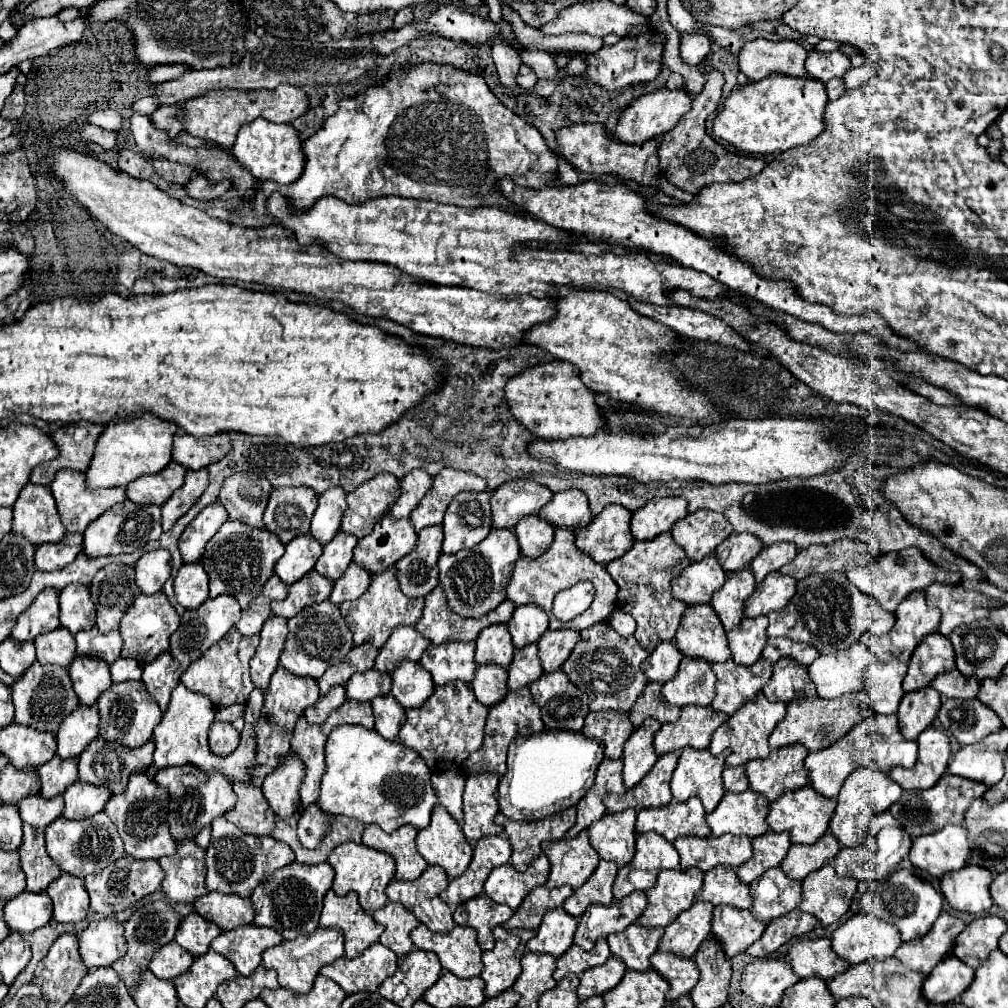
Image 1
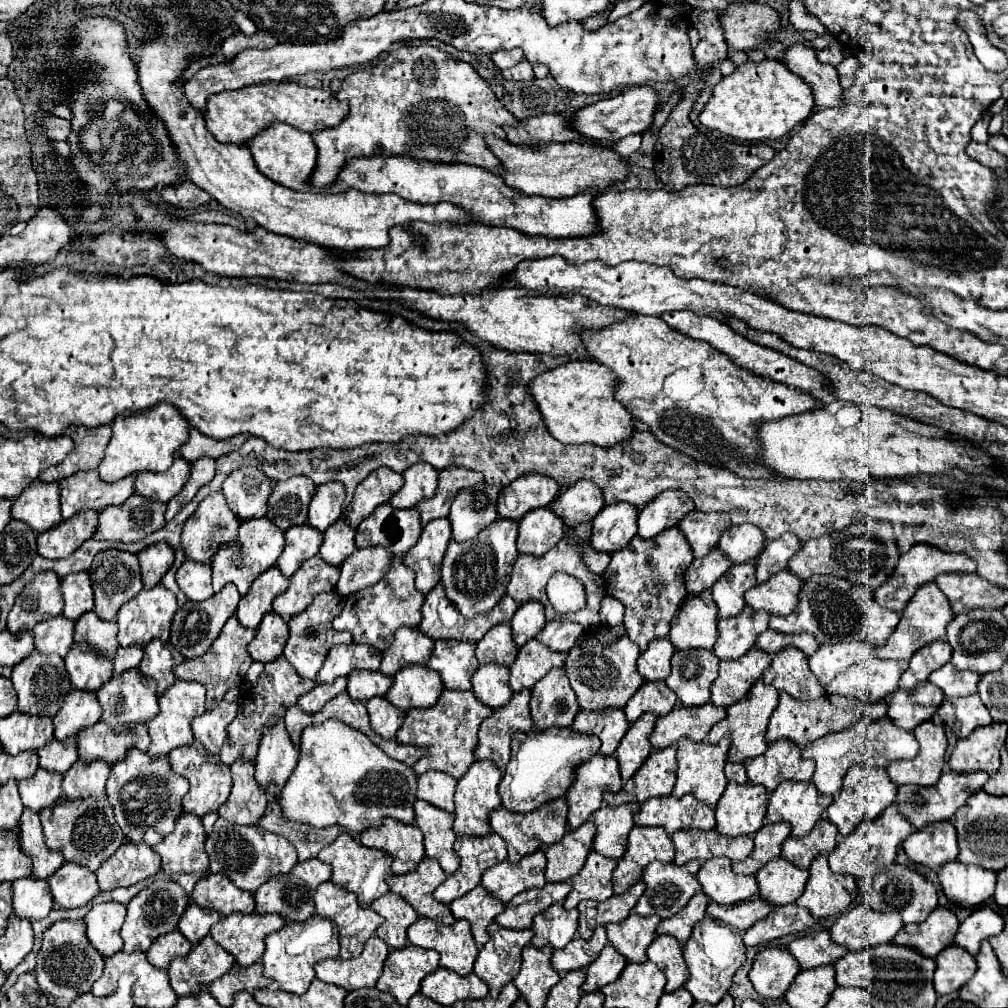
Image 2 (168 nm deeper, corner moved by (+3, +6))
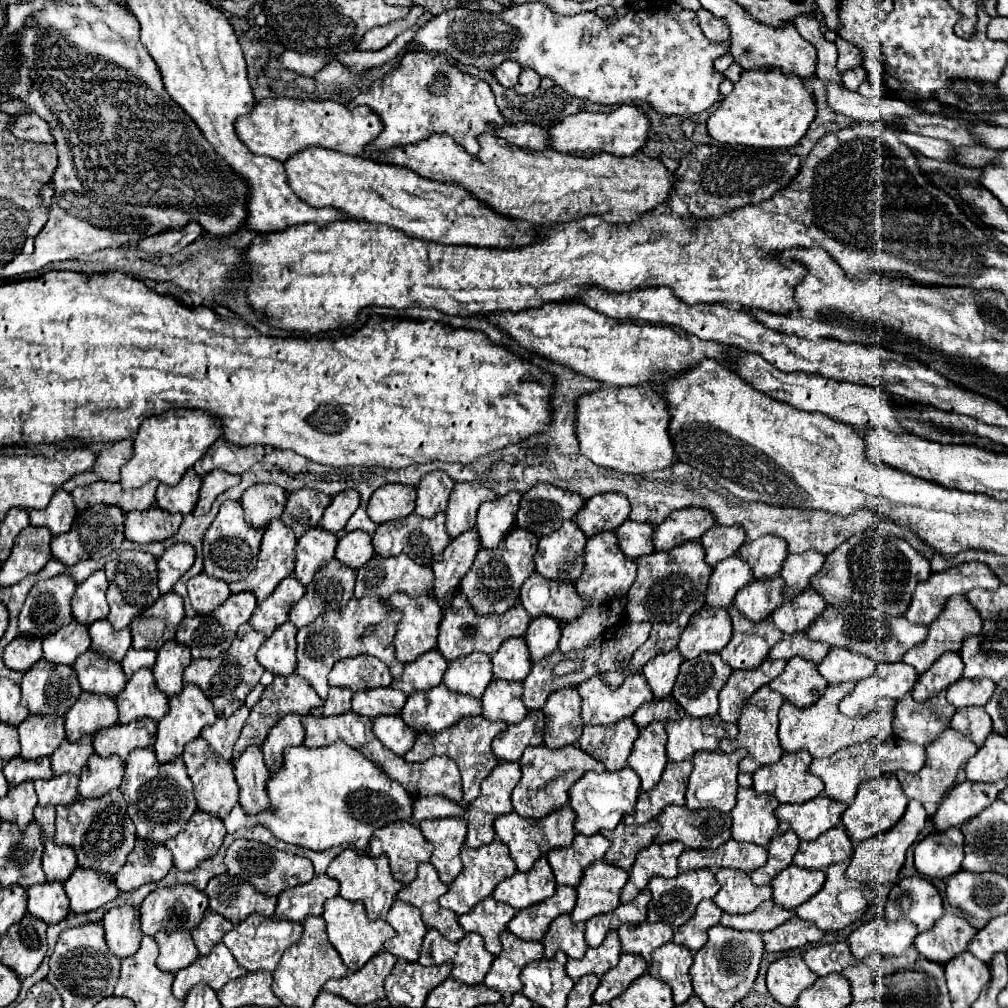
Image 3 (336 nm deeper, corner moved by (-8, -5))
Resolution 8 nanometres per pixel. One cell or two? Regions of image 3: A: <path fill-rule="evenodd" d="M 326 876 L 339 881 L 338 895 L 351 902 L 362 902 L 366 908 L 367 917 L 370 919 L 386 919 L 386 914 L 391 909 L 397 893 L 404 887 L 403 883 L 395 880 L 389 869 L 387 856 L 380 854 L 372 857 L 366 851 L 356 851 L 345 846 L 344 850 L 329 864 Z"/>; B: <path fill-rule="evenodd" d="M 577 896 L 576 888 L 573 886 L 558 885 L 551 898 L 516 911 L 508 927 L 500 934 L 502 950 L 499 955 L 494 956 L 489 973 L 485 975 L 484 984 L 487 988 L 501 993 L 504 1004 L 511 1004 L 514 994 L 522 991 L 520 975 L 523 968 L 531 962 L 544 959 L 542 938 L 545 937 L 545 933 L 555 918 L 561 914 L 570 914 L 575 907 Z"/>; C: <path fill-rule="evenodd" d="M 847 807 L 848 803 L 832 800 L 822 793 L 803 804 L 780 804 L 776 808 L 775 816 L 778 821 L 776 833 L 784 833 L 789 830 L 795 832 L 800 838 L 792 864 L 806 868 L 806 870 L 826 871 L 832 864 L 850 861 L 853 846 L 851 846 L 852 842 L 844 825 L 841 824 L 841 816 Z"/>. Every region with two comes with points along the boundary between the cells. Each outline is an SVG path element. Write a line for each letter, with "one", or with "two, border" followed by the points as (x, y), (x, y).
A: one
B: two, border (506, 928), (525, 940), (541, 941)
C: two, border (840, 824), (830, 827), (811, 840), (800, 841)

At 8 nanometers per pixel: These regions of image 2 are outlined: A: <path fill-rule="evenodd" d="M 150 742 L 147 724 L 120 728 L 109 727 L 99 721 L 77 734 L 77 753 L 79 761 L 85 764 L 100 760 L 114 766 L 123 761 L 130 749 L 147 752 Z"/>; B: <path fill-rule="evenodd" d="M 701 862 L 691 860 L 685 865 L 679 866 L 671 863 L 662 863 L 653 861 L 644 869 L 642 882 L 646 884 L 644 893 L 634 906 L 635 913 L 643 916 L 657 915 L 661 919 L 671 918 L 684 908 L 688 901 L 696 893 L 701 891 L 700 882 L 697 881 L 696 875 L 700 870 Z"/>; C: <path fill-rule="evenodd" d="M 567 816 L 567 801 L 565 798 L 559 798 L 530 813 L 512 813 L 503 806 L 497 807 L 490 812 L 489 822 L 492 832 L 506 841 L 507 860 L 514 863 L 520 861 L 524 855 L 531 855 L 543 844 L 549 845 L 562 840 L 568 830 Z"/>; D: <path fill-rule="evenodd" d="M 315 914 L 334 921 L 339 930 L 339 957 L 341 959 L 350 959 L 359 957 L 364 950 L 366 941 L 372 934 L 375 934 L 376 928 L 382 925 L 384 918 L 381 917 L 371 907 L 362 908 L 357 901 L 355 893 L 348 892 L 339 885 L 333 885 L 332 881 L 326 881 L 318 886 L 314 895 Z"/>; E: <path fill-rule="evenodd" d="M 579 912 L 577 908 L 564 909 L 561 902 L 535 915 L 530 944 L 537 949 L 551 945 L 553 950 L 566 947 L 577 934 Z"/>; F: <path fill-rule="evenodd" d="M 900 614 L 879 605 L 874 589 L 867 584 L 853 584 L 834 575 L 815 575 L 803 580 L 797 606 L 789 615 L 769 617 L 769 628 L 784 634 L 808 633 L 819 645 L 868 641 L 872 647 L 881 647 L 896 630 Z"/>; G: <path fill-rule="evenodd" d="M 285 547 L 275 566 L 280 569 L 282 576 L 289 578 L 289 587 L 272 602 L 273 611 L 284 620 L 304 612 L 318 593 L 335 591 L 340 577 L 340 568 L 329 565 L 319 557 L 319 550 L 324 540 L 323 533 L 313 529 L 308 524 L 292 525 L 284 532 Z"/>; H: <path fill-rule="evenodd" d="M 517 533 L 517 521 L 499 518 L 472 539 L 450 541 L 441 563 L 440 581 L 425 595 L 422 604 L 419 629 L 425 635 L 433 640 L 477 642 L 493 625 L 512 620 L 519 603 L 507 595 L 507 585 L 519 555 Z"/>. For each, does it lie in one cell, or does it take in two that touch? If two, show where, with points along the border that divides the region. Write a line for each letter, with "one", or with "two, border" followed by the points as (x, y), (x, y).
A: one
B: one
C: one
D: one
E: one
F: one
G: two, border (318, 554), (311, 556), (288, 577)
H: two, border (439, 581), (447, 598), (467, 618), (489, 612), (506, 595)

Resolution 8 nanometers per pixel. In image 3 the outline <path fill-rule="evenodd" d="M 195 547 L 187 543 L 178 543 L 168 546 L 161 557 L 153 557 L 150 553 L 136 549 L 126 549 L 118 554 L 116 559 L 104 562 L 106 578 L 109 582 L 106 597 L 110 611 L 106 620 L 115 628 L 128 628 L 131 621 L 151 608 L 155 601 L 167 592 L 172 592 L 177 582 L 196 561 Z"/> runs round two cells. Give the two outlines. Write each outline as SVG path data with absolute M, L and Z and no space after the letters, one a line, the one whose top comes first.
M187 543L168 546L163 555L157 558L158 588L160 594L172 592L177 582L196 561L195 547Z
M126 549L126 551L118 554L116 559L104 562L104 570L109 582L106 597L110 606L106 620L115 630L128 628L136 616L146 612L162 596L158 588L157 558L150 553L136 549Z

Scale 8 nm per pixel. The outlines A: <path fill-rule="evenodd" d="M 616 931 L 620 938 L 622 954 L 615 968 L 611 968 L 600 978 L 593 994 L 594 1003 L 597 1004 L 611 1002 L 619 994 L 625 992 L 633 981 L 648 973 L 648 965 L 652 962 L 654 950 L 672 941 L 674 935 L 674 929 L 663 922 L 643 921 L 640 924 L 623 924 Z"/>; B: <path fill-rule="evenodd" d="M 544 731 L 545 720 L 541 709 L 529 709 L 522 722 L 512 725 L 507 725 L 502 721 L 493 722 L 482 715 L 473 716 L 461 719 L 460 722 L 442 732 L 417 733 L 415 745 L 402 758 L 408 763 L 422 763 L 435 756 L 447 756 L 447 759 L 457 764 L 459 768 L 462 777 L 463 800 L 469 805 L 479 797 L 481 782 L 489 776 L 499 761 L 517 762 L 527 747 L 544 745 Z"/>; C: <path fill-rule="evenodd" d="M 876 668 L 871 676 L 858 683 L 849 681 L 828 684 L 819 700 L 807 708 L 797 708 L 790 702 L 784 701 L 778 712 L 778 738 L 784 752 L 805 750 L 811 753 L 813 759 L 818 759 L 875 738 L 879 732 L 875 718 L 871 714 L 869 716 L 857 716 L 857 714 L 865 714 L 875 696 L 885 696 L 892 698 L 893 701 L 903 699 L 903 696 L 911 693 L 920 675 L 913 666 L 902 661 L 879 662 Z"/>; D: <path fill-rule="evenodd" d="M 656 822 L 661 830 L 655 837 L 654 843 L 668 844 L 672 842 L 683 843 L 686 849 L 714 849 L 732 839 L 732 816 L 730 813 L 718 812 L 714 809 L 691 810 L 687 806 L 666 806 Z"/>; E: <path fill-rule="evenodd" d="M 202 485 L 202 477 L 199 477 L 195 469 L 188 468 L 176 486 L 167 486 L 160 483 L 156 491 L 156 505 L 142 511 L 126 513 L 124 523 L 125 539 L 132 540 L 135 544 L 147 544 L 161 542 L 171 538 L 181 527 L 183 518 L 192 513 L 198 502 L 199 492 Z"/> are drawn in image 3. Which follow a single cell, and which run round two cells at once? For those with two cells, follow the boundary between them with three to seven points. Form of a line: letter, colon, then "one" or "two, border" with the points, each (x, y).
A: two, border (622, 953), (638, 953), (649, 963)
B: two, border (508, 727), (491, 743), (491, 749), (499, 760)
C: two, border (856, 683), (850, 693), (838, 704), (841, 712), (850, 716), (856, 716)
D: one
E: two, border (155, 505), (169, 512), (177, 512), (183, 517)

